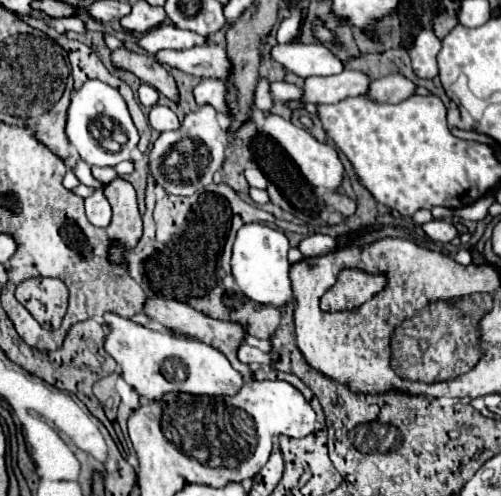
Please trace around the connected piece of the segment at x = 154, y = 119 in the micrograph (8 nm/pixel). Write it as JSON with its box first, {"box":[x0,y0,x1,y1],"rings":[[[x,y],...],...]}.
{"box":[150,105,180,131],"rings":[[[154,105],[150,111],[150,127],[156,131],[174,131],[180,127],[180,121],[170,107]]]}

